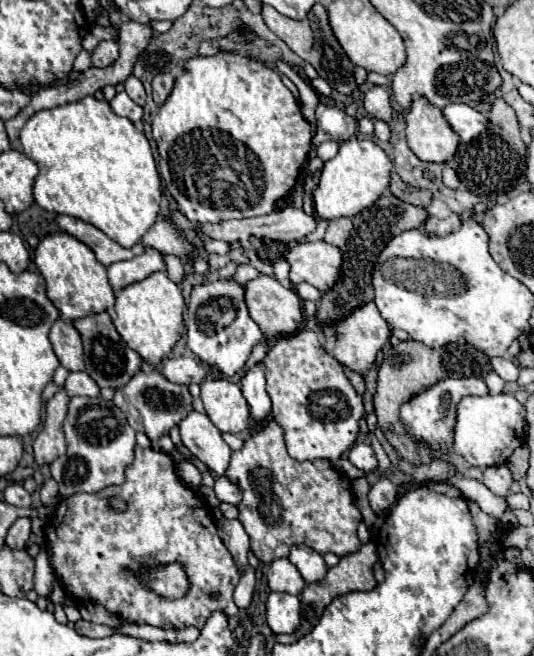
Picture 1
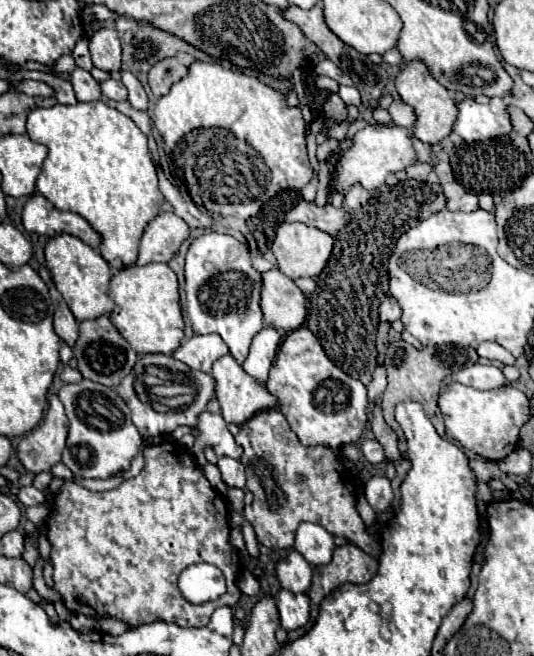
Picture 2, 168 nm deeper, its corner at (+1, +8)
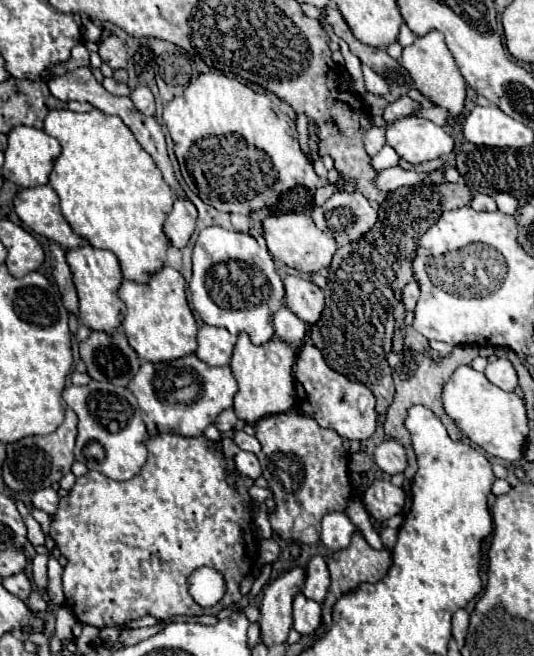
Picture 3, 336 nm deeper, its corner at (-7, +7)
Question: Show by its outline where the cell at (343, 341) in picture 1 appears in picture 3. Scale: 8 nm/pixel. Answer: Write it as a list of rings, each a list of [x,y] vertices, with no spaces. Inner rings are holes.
[[[411,281],[403,287],[403,293],[401,293],[401,301],[405,305],[405,311],[413,311],[417,299],[419,299],[419,287],[415,285],[415,281]]]

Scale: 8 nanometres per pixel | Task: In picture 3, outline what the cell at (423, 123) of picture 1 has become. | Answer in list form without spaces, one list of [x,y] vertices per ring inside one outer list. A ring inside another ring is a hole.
[[[431,31],[427,37],[417,37],[411,47],[403,49],[401,65],[409,71],[415,89],[423,93],[433,105],[447,109],[451,121],[457,121],[465,103],[465,81],[455,67],[455,59],[443,41],[443,35],[439,31]]]

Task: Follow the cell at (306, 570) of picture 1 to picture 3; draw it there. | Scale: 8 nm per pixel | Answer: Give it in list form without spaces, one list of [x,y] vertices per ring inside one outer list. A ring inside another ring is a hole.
[[[329,513],[327,517],[323,517],[323,525],[321,525],[321,543],[325,549],[337,553],[343,551],[353,535],[355,527],[349,521],[347,515],[343,513]]]

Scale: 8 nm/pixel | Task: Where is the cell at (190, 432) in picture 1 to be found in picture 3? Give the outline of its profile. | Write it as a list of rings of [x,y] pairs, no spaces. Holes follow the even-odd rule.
[[[235,431],[235,437],[233,437],[233,441],[237,443],[237,447],[239,447],[241,451],[251,451],[251,453],[259,453],[259,451],[261,451],[261,445],[259,445],[259,441],[257,441],[255,437],[247,435],[245,431]]]

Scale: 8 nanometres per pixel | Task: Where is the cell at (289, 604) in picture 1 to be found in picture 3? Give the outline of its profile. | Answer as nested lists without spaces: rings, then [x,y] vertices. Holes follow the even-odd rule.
[[[299,593],[293,601],[293,629],[301,635],[311,635],[319,627],[319,623],[321,623],[319,603]]]

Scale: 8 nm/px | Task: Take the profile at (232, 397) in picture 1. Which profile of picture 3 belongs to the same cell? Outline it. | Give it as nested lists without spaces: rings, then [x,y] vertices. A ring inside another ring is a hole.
[[[239,335],[237,345],[231,357],[231,371],[237,381],[235,393],[235,415],[237,427],[241,423],[257,423],[259,419],[275,413],[285,413],[295,403],[295,387],[293,387],[293,361],[295,349],[279,339],[271,339],[265,345],[253,345],[247,335]]]

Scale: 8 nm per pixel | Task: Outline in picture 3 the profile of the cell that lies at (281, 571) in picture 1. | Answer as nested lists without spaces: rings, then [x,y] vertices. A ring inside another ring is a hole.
[[[315,555],[315,557],[311,557],[311,561],[305,567],[303,595],[321,605],[327,595],[327,589],[329,589],[329,571],[327,571],[325,559],[321,555]]]

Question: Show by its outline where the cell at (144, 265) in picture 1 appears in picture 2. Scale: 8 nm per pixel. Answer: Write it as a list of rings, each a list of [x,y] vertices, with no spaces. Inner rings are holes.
[[[161,212],[143,232],[137,266],[145,266],[149,262],[169,262],[177,254],[181,242],[187,238],[187,222],[173,212]]]

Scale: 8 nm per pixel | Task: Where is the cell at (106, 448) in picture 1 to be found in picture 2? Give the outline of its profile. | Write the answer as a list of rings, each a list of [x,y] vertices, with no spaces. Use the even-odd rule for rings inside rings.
[[[81,380],[77,384],[63,384],[59,390],[59,400],[63,402],[69,418],[63,464],[67,464],[77,478],[111,478],[127,472],[143,438],[131,422],[131,410],[119,398],[119,394],[103,384]]]

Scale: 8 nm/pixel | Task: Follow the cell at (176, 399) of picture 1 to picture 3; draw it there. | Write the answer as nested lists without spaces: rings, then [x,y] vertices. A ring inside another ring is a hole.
[[[187,355],[187,357],[175,359],[175,361],[167,361],[167,363],[143,361],[141,369],[133,377],[129,389],[139,401],[143,421],[145,421],[147,431],[151,435],[155,435],[155,433],[179,433],[179,435],[187,435],[187,437],[199,437],[205,431],[205,427],[211,425],[223,409],[233,407],[233,395],[235,395],[237,383],[231,375],[229,365],[227,367],[209,367],[207,363],[199,361],[195,355]]]

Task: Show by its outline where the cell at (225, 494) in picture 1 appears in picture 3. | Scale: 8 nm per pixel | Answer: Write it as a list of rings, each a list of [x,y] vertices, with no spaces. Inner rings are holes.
[[[239,451],[235,455],[235,469],[243,475],[243,477],[249,477],[249,479],[257,479],[261,475],[261,465],[257,461],[257,457],[253,453],[247,453],[247,451]]]

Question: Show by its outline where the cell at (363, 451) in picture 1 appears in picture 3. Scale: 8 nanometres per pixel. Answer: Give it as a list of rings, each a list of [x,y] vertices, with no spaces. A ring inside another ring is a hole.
[[[383,441],[381,445],[377,445],[373,459],[389,475],[405,471],[405,467],[407,467],[405,449],[397,441]]]

